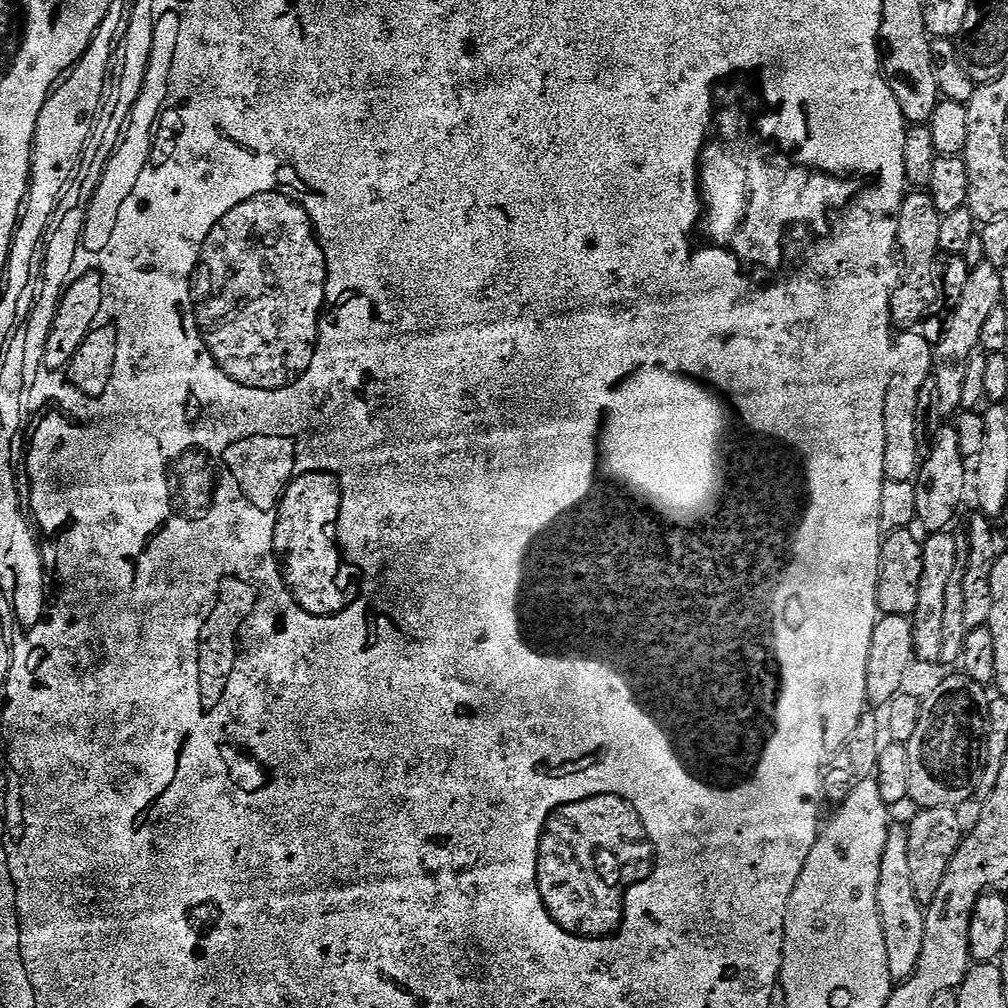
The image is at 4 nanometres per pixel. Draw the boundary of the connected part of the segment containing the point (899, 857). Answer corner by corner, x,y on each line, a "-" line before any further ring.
889,827
886,850
880,867
880,885
878,886
878,902
882,930
886,938
886,956
888,958
888,973
893,981
903,982
911,979
920,965
924,950
924,939
928,933
926,912
918,902
914,882
910,870
910,846
908,845
907,827

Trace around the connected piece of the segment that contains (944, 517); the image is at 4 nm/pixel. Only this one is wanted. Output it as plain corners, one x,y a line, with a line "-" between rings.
948,426
941,427
936,434
936,444
930,454
923,457
914,481
917,498
917,521
924,523
925,533
942,532
951,529
952,519
964,500
964,487
969,487
970,472
964,469
964,452
960,449
960,436

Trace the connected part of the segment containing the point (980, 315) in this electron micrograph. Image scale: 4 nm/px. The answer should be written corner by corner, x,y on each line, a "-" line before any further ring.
987,262
973,263
971,265
966,286
962,286
962,294
954,301
956,308
940,341
935,341
932,350
932,378
938,386
938,402
940,403
941,417
948,418
955,412
961,411
962,386
966,382
966,366
970,362
970,354
980,347
982,338
982,326
990,319
990,313
995,308
1001,307
1003,296
1006,296
1006,289
1002,286
1002,278
1005,273
997,265

